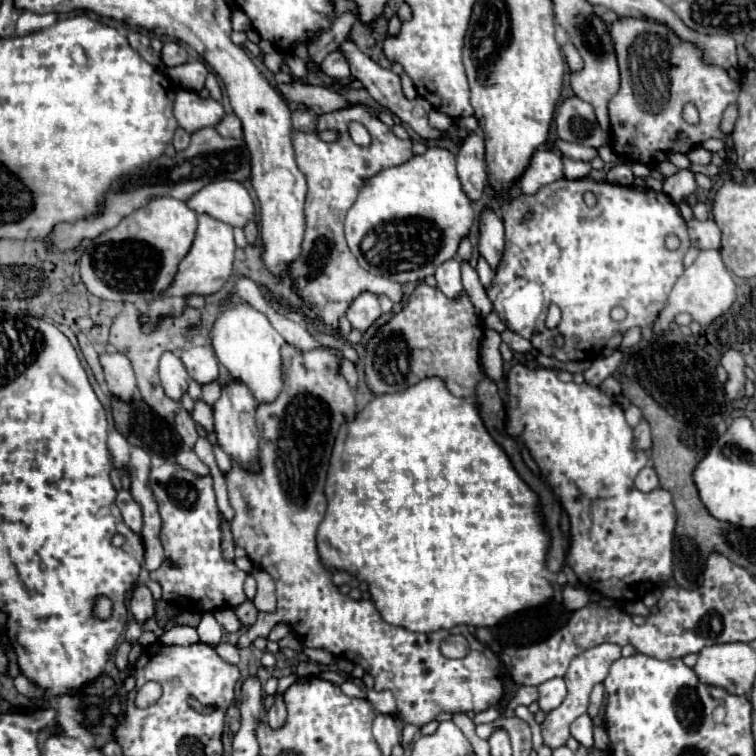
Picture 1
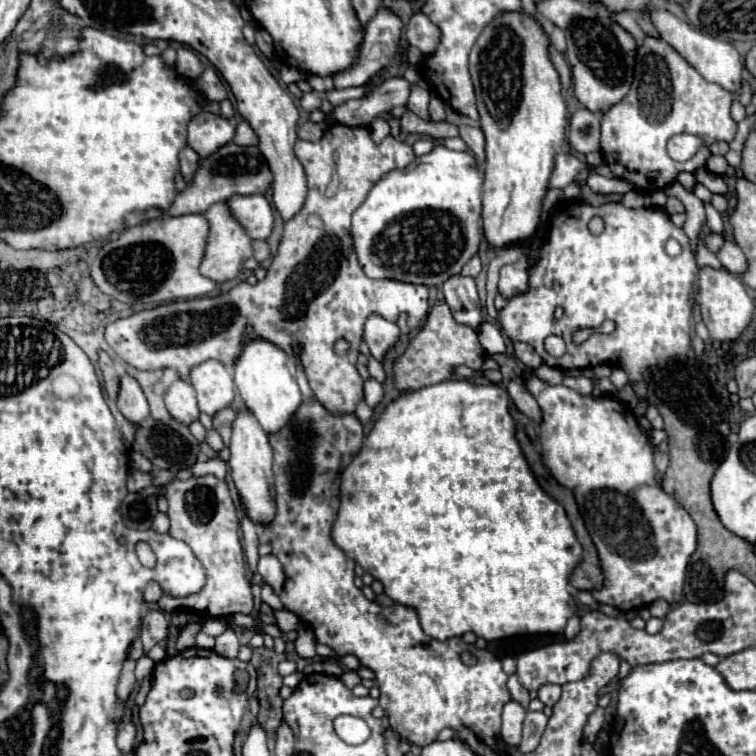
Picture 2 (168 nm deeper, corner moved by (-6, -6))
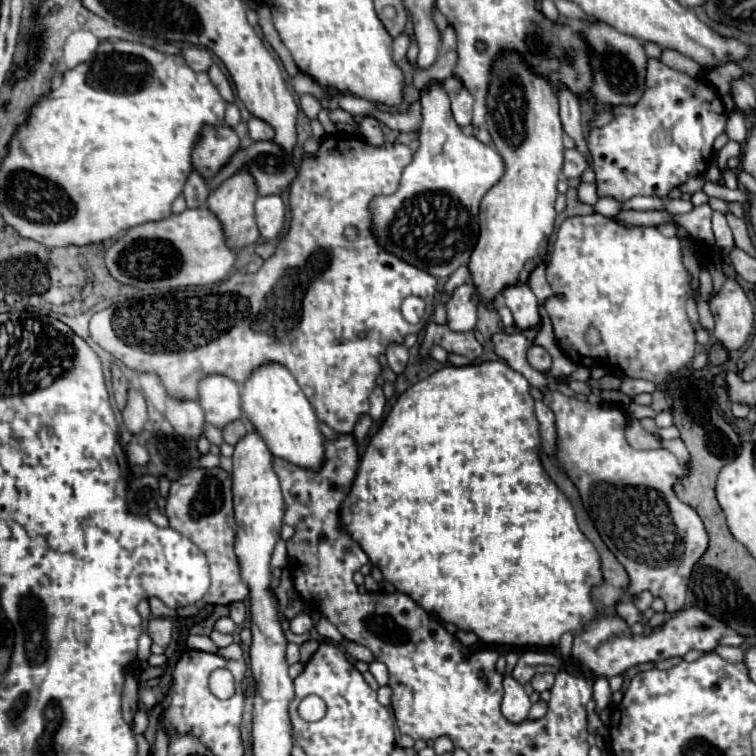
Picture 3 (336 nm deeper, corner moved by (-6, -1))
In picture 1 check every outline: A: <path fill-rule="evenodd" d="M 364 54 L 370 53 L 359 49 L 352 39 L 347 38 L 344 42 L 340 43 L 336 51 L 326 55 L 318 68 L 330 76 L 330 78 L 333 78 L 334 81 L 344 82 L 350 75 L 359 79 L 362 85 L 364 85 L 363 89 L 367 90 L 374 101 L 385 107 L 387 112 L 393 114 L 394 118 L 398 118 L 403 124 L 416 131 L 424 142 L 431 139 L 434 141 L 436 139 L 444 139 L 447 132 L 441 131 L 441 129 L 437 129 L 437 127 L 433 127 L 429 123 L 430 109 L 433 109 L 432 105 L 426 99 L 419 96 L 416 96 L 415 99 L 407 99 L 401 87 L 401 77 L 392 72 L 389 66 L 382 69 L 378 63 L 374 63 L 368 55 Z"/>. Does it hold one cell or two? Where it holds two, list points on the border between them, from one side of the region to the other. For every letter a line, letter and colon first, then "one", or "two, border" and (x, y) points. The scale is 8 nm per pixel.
A: two, border (337, 49), (346, 59), (351, 74)

